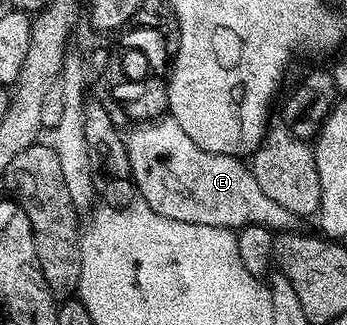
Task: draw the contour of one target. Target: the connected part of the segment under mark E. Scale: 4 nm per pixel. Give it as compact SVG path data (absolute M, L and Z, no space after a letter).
M169 116L135 125L135 130L125 135L127 158L130 161L130 173L133 185L138 188L141 201L152 208L160 216L168 216L168 220L184 220L188 224L208 224L209 226L225 226L241 228L243 226L266 226L275 232L290 232L300 222L299 215L288 212L288 208L280 208L276 200L268 200L264 196L260 184L256 184L256 176L249 165L246 166L241 157L232 154L204 152L184 128Z

